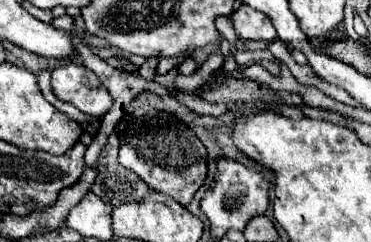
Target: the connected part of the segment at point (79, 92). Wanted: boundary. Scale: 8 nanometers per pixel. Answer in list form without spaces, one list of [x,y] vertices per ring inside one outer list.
[[[70,63],[68,67],[54,67],[52,71],[52,91],[58,99],[72,103],[90,117],[102,117],[110,111],[112,97],[84,65]]]

